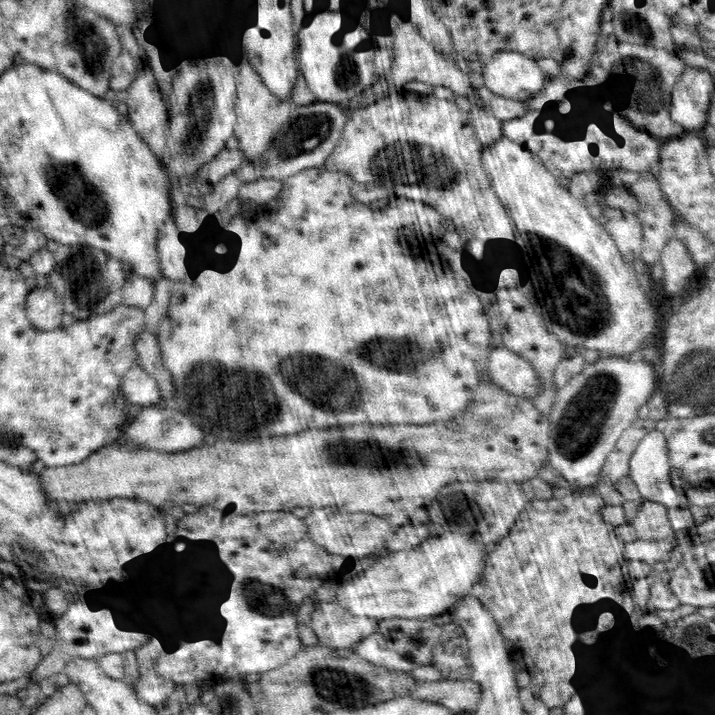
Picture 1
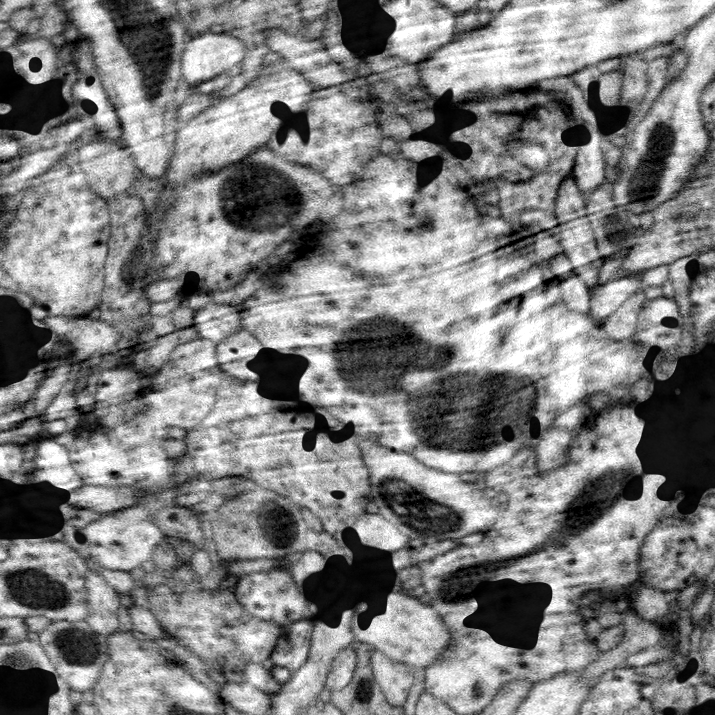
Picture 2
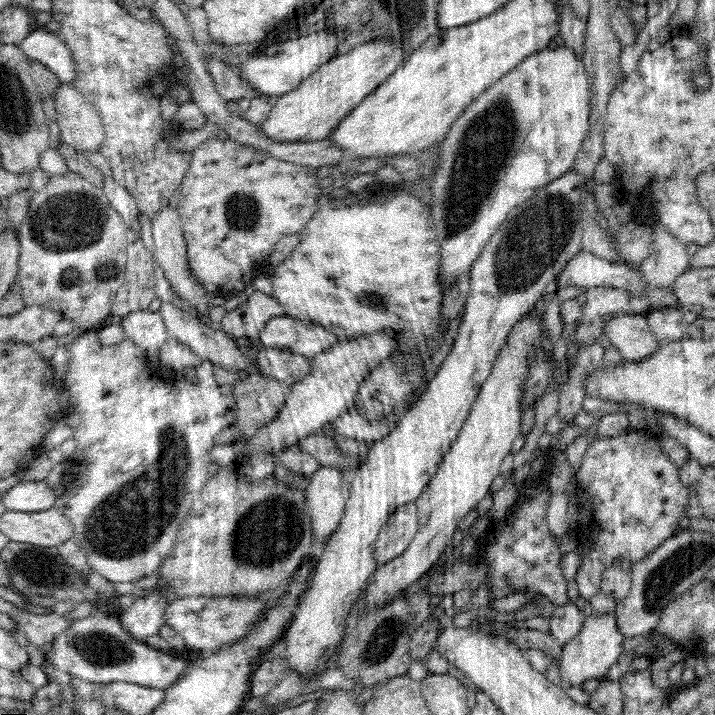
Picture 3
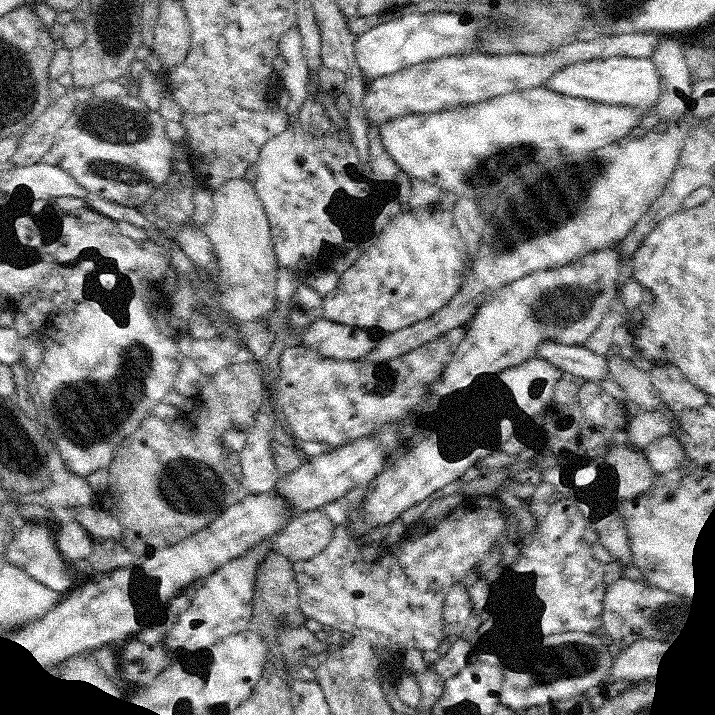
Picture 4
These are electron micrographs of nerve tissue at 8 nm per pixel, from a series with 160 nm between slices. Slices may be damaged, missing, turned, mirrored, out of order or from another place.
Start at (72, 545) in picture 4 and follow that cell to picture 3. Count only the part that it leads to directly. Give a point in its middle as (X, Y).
(144, 620)

